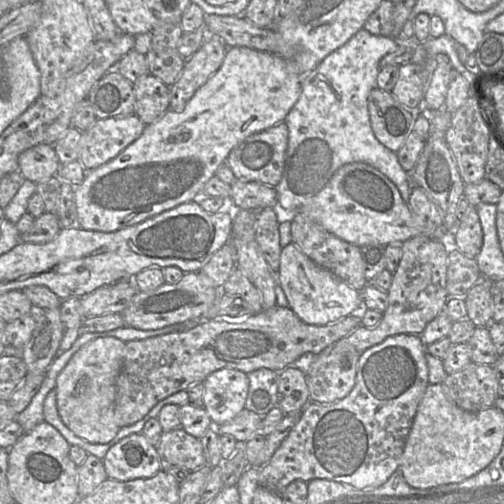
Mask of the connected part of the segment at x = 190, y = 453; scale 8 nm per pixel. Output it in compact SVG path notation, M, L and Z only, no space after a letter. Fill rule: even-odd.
M182 427L162 432L156 448L161 469L182 467L194 471L206 465L201 440L188 434Z

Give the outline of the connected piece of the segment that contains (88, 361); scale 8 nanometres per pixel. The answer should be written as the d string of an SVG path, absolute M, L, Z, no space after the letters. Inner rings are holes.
M116 337L96 338L81 347L56 379L57 409L62 422L78 437L96 444L109 443L121 427L116 422L116 381L126 355L126 342Z

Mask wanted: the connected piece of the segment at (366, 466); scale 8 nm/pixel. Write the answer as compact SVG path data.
M416 334L387 337L360 355L356 383L344 398L333 403L309 402L297 424L269 462L259 469L259 485L280 493L291 482L323 479L356 488L378 487L400 469L405 442L419 403L429 385L426 346Z

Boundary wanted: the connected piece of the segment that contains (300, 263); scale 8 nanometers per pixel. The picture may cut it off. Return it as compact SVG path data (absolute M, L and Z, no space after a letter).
M291 242L282 248L277 272L279 284L288 300L288 307L305 323L326 325L334 323L363 308L362 293L313 262Z

